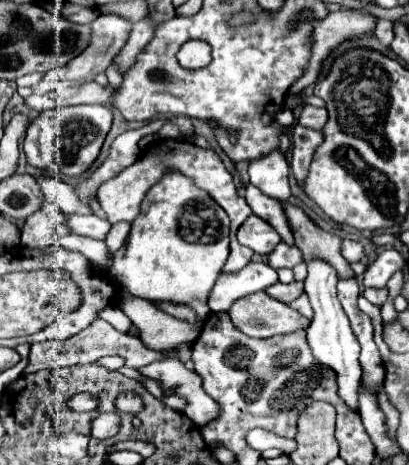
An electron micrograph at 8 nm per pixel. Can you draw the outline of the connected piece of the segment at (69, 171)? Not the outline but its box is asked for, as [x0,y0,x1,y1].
[22,105,112,177]

